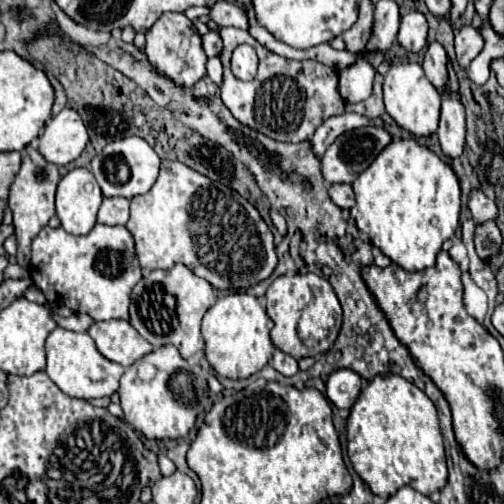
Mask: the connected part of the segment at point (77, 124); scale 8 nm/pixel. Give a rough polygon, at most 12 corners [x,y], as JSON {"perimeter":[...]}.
{"perimeter":[[65,107],[39,137],[55,165],[77,159],[89,141],[79,113]]}

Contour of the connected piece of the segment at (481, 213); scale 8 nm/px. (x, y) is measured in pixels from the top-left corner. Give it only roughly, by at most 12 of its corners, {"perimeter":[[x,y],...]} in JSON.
{"perimeter":[[471,189],[469,211],[475,223],[497,217],[495,201]]}

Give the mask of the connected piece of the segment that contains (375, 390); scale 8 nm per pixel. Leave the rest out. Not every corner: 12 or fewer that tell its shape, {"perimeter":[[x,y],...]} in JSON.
{"perimeter":[[399,375],[351,407],[347,455],[375,495],[447,485],[437,409]]}

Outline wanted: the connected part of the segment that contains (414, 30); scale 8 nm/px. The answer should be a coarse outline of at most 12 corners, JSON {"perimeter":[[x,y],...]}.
{"perimeter":[[411,11],[401,19],[397,41],[419,53],[427,45],[427,21]]}

